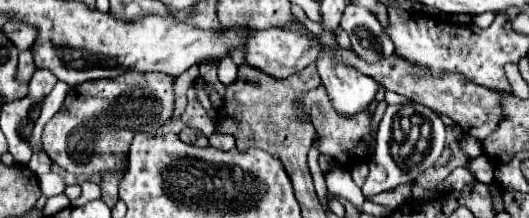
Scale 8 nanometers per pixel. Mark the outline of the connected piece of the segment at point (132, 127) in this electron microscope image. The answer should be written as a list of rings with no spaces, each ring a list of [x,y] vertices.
[[[124,72],[114,80],[90,80],[68,90],[64,106],[44,126],[44,150],[54,164],[72,174],[128,170],[128,148],[136,134],[156,132],[174,114],[174,78],[168,74]]]

